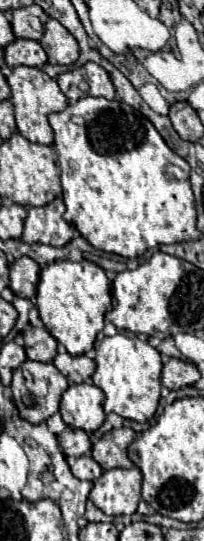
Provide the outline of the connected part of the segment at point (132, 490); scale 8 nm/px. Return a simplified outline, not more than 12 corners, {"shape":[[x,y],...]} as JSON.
{"shape":[[109,469],[89,499],[105,515],[133,515],[143,475]]}

